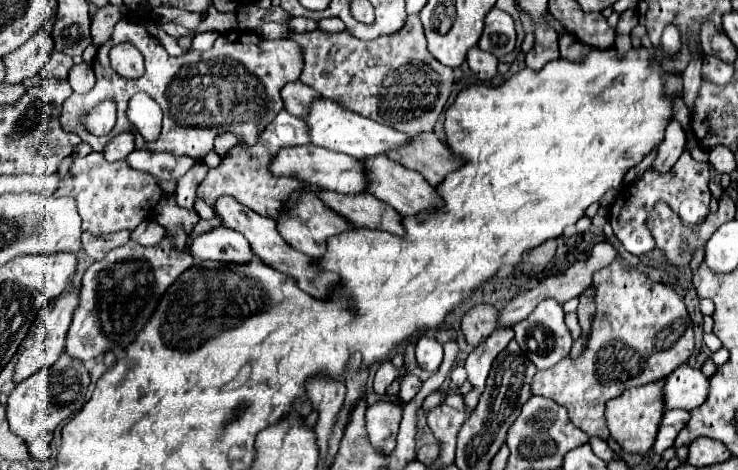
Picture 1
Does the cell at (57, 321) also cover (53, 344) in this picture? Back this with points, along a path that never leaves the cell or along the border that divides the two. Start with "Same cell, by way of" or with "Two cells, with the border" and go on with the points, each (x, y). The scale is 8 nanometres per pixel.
Same cell, by way of (53, 333)

